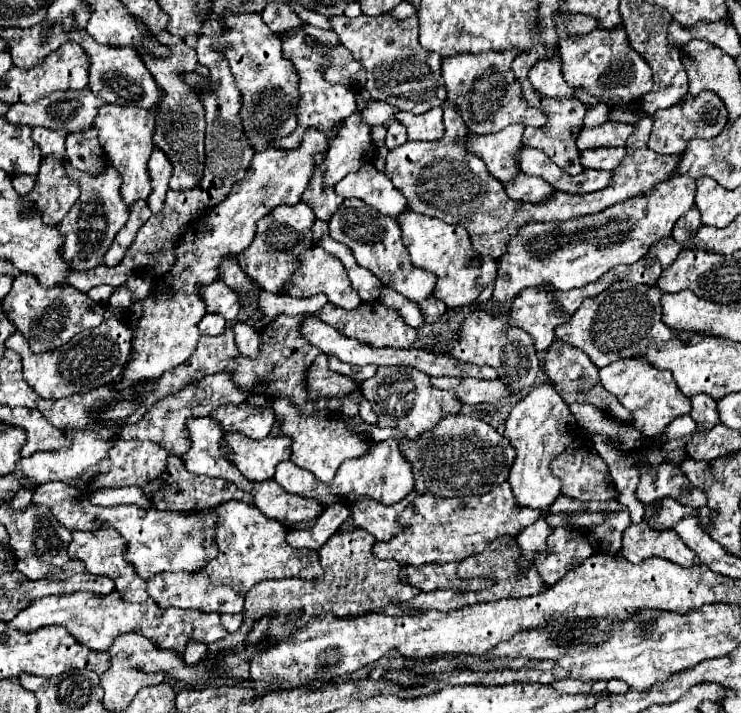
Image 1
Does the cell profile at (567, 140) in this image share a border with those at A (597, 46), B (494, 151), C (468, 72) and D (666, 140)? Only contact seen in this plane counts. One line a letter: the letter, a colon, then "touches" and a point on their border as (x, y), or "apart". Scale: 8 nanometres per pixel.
A: touches (582, 102)
B: touches (521, 136)
C: touches (524, 100)
D: apart

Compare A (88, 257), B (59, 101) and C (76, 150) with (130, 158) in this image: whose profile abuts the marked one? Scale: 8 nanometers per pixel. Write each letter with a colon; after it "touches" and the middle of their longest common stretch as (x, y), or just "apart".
A: touches (120, 184)
B: touches (96, 114)
C: touches (99, 145)

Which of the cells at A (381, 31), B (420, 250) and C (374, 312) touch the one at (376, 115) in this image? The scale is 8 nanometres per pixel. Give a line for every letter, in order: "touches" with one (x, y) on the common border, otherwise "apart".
A: touches (382, 100)
B: apart
C: apart

